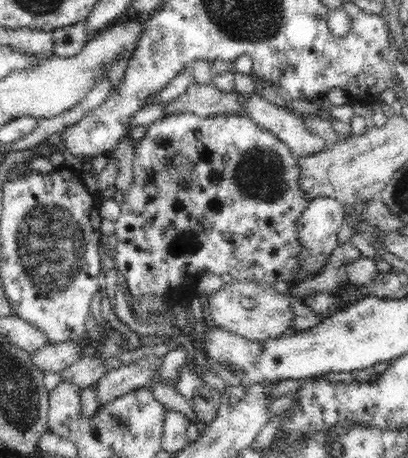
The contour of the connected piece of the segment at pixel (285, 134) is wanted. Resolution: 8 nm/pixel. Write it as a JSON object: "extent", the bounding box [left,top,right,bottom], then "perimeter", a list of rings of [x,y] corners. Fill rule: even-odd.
{"extent":[241,94,329,157],"perimeter":[[[259,94],[241,95],[245,113],[257,126],[267,129],[291,150],[296,157],[309,157],[329,147],[329,143],[318,135],[313,135],[305,126],[303,118],[277,106]]]}

